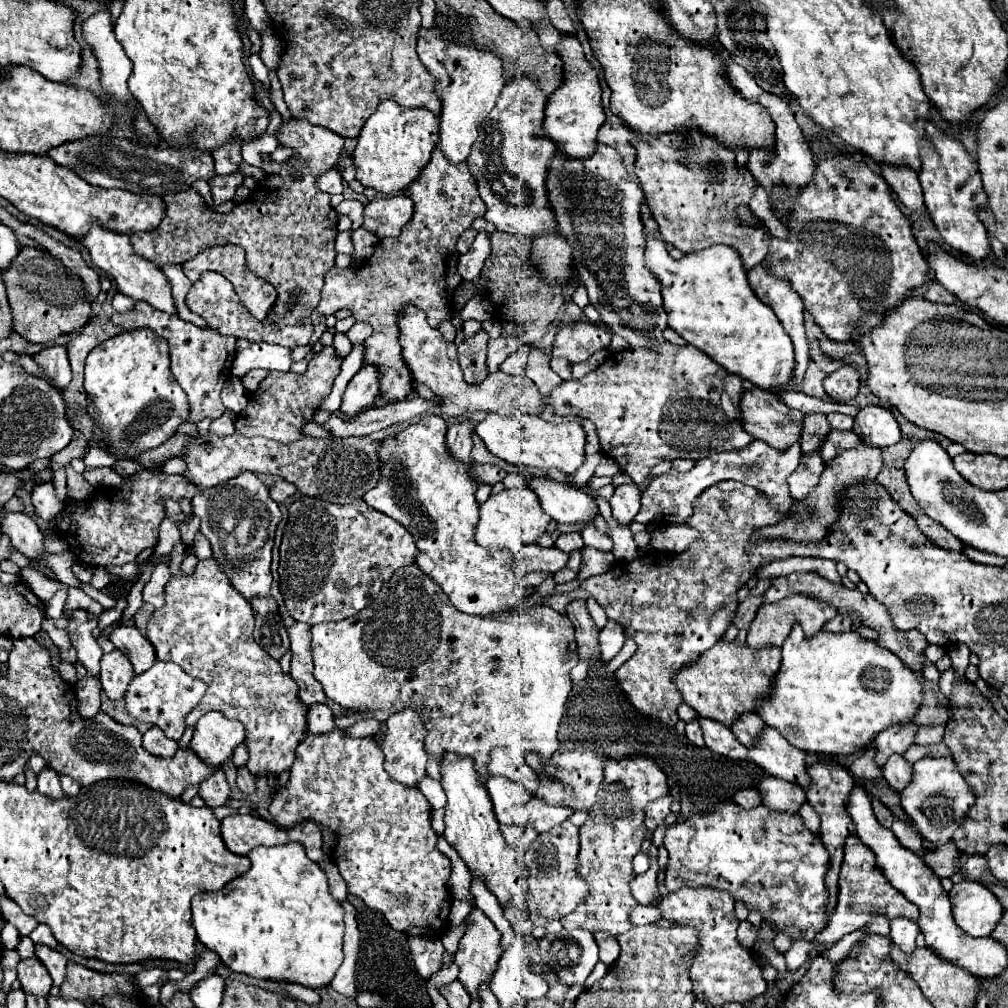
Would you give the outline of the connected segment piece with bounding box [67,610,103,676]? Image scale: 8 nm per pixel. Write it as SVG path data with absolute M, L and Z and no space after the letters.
M75 610L69 616L73 618L73 622L67 626L67 630L71 634L73 648L79 652L79 662L85 664L87 674L99 676L99 660L101 660L103 652L91 634L91 630L97 626L99 618L93 614L87 614L85 610Z

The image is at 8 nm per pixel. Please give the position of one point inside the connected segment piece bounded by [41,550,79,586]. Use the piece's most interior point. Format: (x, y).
(61, 563)

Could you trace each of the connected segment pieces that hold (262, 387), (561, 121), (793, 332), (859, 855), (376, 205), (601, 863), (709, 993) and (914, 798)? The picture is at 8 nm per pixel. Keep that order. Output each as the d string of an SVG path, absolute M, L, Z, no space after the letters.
M323 346L319 352L313 354L313 358L307 364L307 370L303 374L295 372L269 372L267 378L259 384L257 392L249 396L249 404L245 408L245 414L241 412L235 420L235 432L243 436L263 436L277 440L281 444L289 444L295 440L305 438L303 428L305 424L313 422L313 416L321 410L323 398L329 396L335 378L341 372L343 358L337 356L333 346Z
M577 38L565 40L557 46L559 56L563 60L563 84L553 96L547 100L545 108L545 134L553 144L567 156L569 160L583 160L591 156L597 148L597 130L605 122L605 112L601 106L601 86L597 80L597 72L583 56L583 48Z
M757 264L755 268L751 268L747 272L747 278L749 278L749 284L751 288L755 290L757 298L761 302L765 302L767 306L773 308L773 312L777 314L777 318L781 320L785 332L789 334L791 342L793 342L793 348L795 348L795 368L793 368L793 378L789 380L791 386L799 388L803 384L803 376L807 372L807 366L809 366L809 346L807 346L807 336L805 336L805 320L803 320L803 314L805 314L805 308L803 308L803 300L797 296L797 292L793 292L789 288L789 282L787 280L781 280L781 278L775 278L773 274L769 274L761 264Z
M855 834L847 838L845 842L845 860L841 866L841 874L839 874L839 904L835 914L831 916L827 928L823 932L819 932L815 936L817 944L835 944L839 942L845 934L863 928L865 924L869 924L873 920L875 914L885 914L889 918L895 916L909 916L911 920L917 920L919 910L913 904L907 904L905 896L895 890L889 880L881 874L881 870L877 868L875 862L875 854L871 852L871 848L867 848Z
M405 194L373 198L363 208L363 228L379 234L379 238L397 236L401 228L411 220L413 202Z
M629 756L607 764L597 802L589 810L585 826L579 828L581 850L577 856L577 874L585 880L589 892L571 914L561 918L563 928L585 928L591 932L605 930L611 936L619 936L633 928L629 920L631 910L637 906L637 900L631 894L631 880L635 878L633 858L639 854L641 842L647 836L645 806L667 794L667 776L647 756Z
M683 888L671 894L671 904L677 910L669 916L675 918L683 924L695 924L699 928L701 936L701 950L697 958L691 964L691 980L693 980L693 994L705 996L713 1006L723 1006L727 1002L747 1002L755 996L761 996L767 990L767 982L763 978L763 968L757 964L757 958L753 950L745 948L737 940L737 926L739 920L735 918L733 906L735 900L729 892L725 890L715 890L715 888Z
M925 756L913 766L915 766L913 778L899 794L901 806L925 840L929 840L935 846L947 844L953 832L957 830L959 820L965 816L965 810L973 806L973 792L969 792L969 786L965 784L963 776L957 772L953 758Z

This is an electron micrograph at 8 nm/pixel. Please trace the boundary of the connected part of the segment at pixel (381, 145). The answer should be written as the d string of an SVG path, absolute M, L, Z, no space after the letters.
M393 100L379 104L377 112L365 122L353 150L353 162L357 166L357 180L363 186L371 186L377 192L393 194L405 190L429 162L433 144L437 142L441 116L427 108L401 108Z

